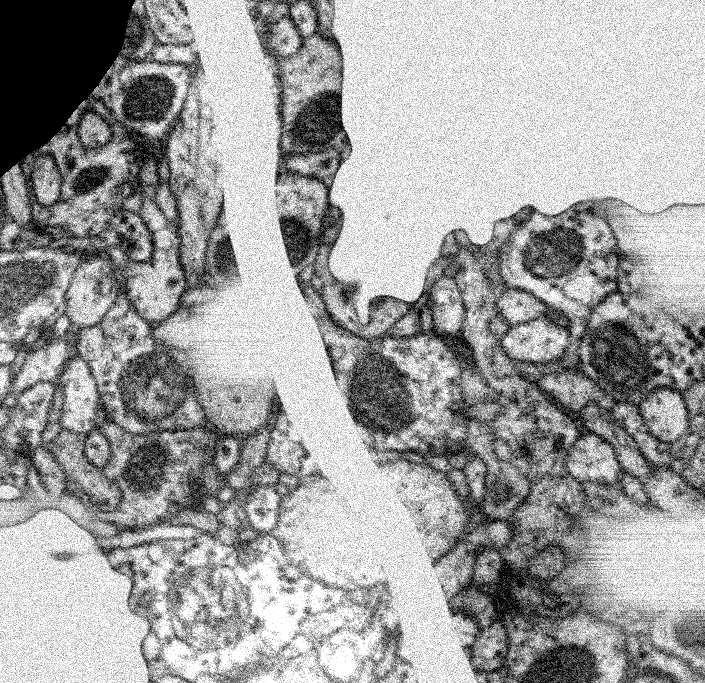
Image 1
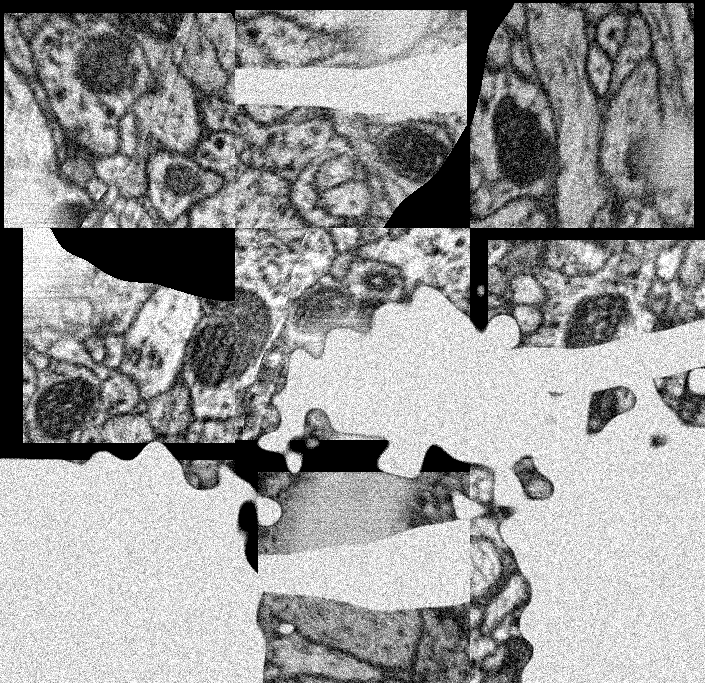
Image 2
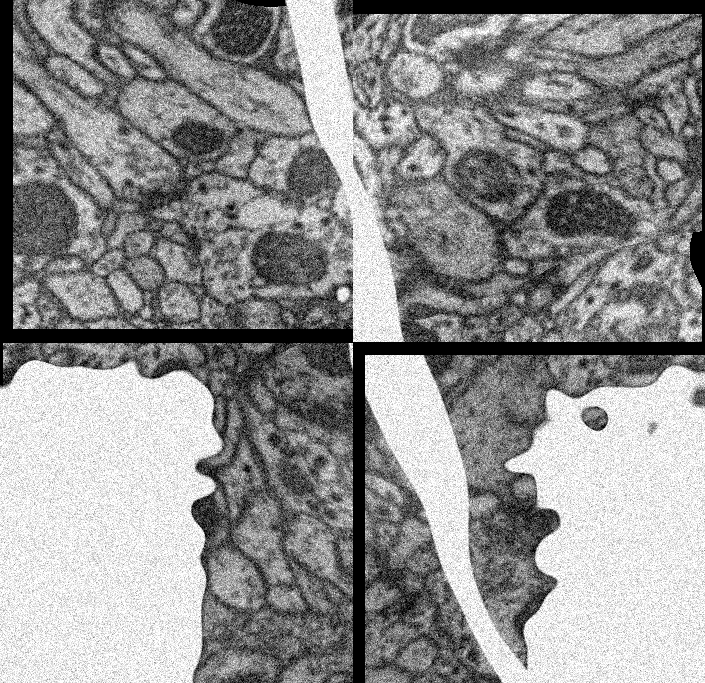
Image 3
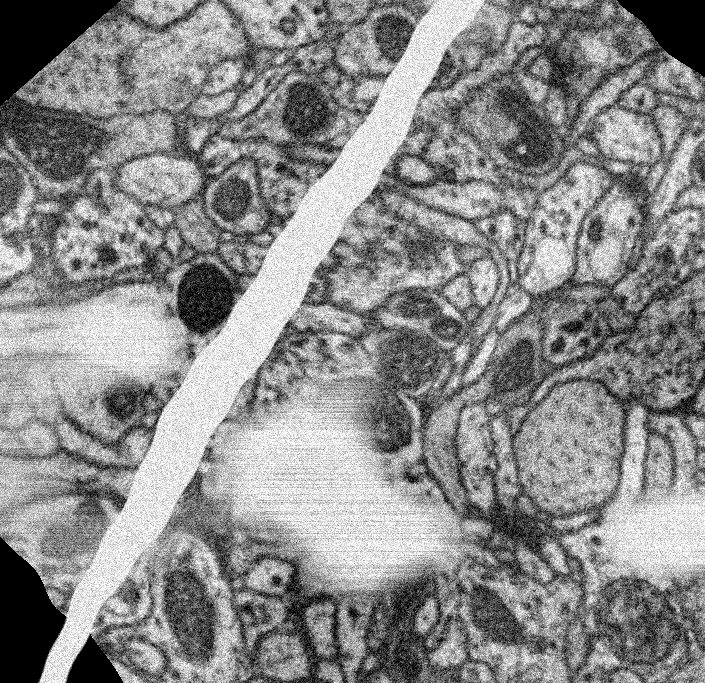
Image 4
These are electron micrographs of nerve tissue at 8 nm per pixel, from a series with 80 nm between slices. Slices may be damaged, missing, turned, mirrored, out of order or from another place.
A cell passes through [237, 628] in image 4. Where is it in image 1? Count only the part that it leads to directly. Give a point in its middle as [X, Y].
[96, 184]

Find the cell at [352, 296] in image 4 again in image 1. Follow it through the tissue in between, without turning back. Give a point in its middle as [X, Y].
[565, 256]

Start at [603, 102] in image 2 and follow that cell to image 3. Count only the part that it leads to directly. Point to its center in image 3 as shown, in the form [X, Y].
[64, 71]

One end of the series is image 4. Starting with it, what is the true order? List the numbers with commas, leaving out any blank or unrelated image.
4, 2, 3, 1

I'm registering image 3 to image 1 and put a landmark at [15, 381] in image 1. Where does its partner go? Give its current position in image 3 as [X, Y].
[550, 59]

